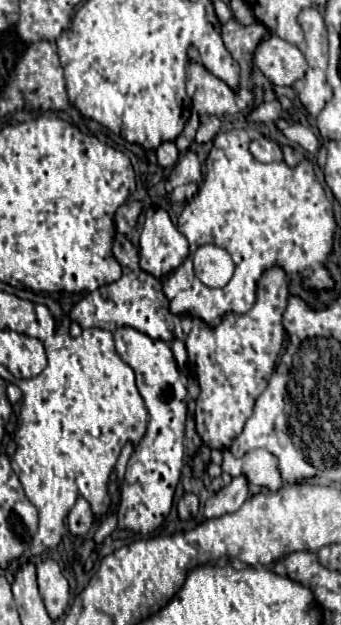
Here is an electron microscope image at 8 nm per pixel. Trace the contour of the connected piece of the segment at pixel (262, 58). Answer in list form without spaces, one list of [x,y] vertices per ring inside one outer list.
[[[275,34],[259,44],[255,64],[275,86],[293,86],[307,72],[301,50]]]

